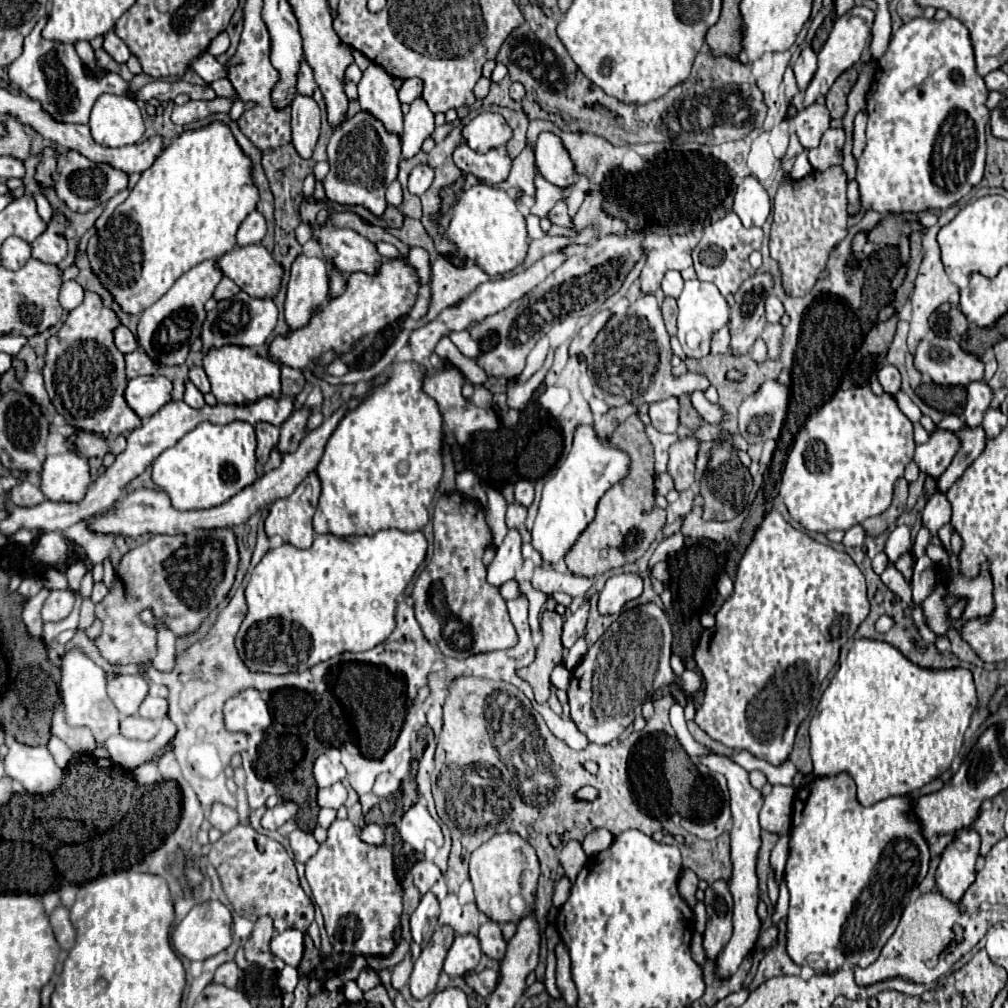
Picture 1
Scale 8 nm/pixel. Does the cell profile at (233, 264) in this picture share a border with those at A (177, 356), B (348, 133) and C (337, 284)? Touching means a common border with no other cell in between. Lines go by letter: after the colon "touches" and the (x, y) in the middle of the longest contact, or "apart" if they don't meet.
A: touches (219, 267)
B: apart
C: apart

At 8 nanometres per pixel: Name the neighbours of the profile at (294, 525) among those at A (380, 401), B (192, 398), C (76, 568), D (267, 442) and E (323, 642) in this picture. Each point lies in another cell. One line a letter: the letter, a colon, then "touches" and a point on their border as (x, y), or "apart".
A: touches (317, 503)
B: apart
C: apart
D: apart
E: touches (300, 548)

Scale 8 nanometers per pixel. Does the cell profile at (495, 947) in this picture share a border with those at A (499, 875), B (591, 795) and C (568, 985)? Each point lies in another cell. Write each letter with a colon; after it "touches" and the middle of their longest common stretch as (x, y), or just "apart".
A: touches (492, 920)
B: apart
C: apart

